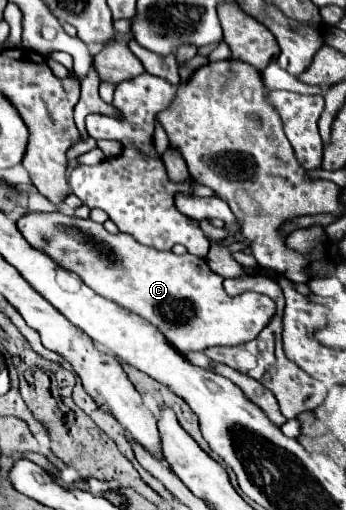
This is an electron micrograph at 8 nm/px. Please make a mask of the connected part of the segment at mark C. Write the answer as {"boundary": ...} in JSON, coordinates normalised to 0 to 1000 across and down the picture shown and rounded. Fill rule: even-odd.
{"boundary":[[[75,414],[46,433],[46,441],[92,484],[133,496],[173,524],[225,535],[237,543],[237,551],[249,551],[249,559],[266,563],[283,578],[353,598],[376,614],[393,614],[410,625],[422,625],[428,633],[451,637],[462,645],[462,653],[486,665],[486,673],[520,692],[590,688],[595,680],[613,680],[613,676],[676,680],[676,676],[717,673],[746,661],[746,653],[775,637],[775,629],[792,618],[798,598],[769,578],[717,575],[717,590],[671,586],[642,563],[647,543],[618,535],[601,524],[590,504],[566,504],[549,496],[503,500],[497,492],[451,492],[428,480],[399,476],[370,457],[324,461],[301,449],[295,437],[272,437],[260,429],[231,429],[231,425],[197,425],[173,414],[150,414],[150,418]]]}

